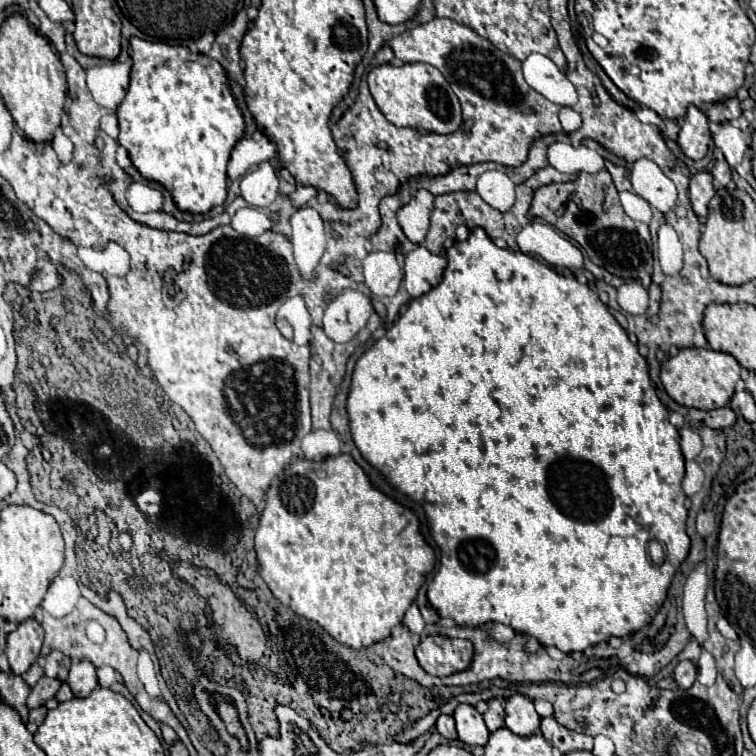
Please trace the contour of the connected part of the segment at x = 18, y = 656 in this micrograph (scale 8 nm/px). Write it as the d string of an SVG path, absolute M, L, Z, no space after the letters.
M27 619L17 625L15 631L7 637L7 657L9 667L15 675L23 675L31 663L37 661L39 651L43 645L43 629L37 623L37 619Z

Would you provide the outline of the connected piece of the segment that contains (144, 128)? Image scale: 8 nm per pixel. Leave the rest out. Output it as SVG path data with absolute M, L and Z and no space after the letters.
M131 37L131 85L117 107L119 145L129 151L133 165L143 177L167 187L181 211L207 213L213 205L225 203L227 197L227 161L237 139L245 131L243 115L229 87L223 67L211 67L211 59L193 53L183 45L167 45Z

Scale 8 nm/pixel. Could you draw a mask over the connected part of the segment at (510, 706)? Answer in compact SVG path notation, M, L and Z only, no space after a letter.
M513 693L505 699L505 725L517 735L531 735L539 729L541 717L537 715L533 701L521 693Z

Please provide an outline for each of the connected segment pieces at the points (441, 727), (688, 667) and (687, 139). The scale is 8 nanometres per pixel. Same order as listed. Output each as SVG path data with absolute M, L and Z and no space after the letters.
M439 715L437 723L435 723L435 729L447 737L447 739L457 739L457 731L455 731L455 721L451 715Z
M681 661L681 663L675 667L673 677L675 677L675 681L677 681L677 685L679 685L681 689L689 689L689 687L695 683L695 679L697 679L697 667L695 667L695 663L691 663L691 661Z
M691 105L687 109L687 117L683 119L677 143L679 143L681 151L693 161L703 159L709 151L709 143L711 143L709 119L695 105Z

